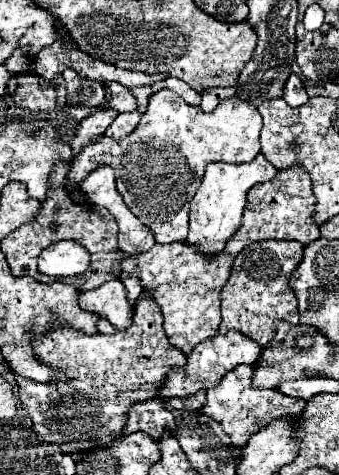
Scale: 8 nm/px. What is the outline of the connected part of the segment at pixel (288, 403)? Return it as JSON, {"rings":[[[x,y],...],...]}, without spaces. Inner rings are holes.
{"rings":[[[241,365],[229,371],[221,383],[207,391],[207,403],[201,409],[201,413],[209,415],[217,423],[221,423],[223,431],[231,437],[231,443],[235,447],[245,447],[249,437],[267,427],[275,419],[297,419],[301,411],[305,409],[303,399],[287,397],[279,393],[277,389],[257,389],[253,387],[253,365]]]}

